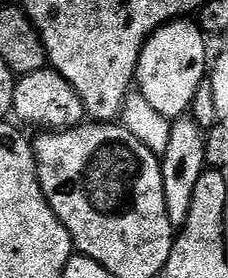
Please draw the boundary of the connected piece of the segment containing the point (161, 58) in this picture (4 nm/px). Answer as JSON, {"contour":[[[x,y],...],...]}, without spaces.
{"contour":[[[191,19],[171,21],[148,37],[135,67],[134,84],[149,107],[172,119],[184,116],[190,110],[198,84],[209,73],[206,40],[203,30]]]}

